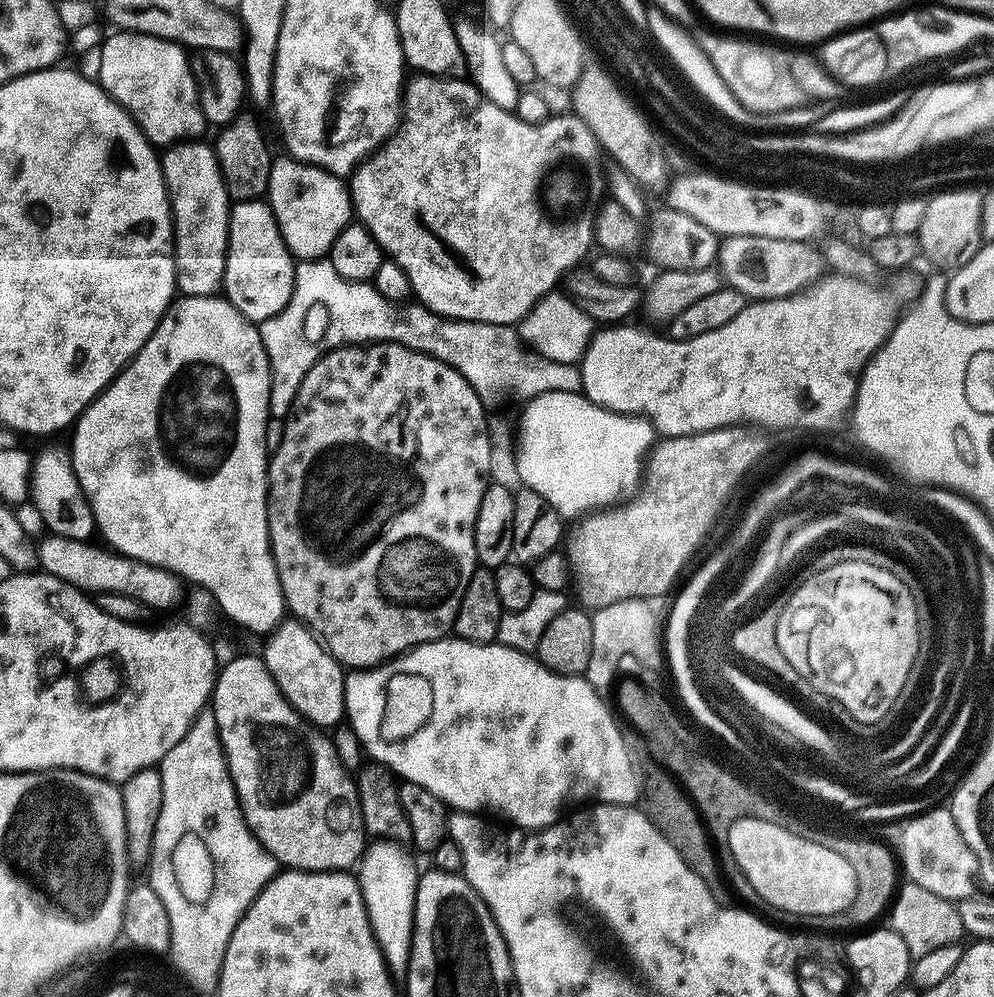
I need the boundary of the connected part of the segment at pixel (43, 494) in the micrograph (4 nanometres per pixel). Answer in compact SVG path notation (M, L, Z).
M44 448L34 456L30 464L30 504L36 507L37 514L44 519L47 531L53 536L91 541L97 531L92 508L72 468L71 455L65 449L63 452L60 448Z

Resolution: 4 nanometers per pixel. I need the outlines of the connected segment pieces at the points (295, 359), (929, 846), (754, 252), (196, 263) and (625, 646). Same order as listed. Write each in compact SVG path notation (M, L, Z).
M331 259L300 260L296 266L294 290L290 294L290 302L278 314L259 321L262 346L268 355L268 365L272 381L270 382L270 402L268 410L271 415L287 417L292 411L292 403L298 394L298 386L302 378L313 368L320 357L333 348L345 346L363 346L377 338L385 338L388 334L398 334L404 329L390 314L389 305L384 308L386 298L378 294L378 290L371 283L359 280L347 280L334 270Z
M929 807L927 811L914 815L903 821L904 829L900 832L900 852L898 848L898 860L902 865L904 872L911 883L923 886L925 890L930 890L930 894L938 894L942 898L959 902L962 900L971 900L977 895L976 880L978 884L978 865L976 856L966 846L966 840L958 830L951 811L947 807L935 808Z
M725 236L719 241L719 252L716 255L715 263L718 265L718 272L722 277L723 283L729 288L738 290L745 298L751 298L753 301L758 300L776 300L780 296L794 296L801 292L810 284L821 279L822 257L821 253L815 248L811 248L812 244L802 240L779 240L778 238L762 238L761 236Z
M182 142L167 149L163 153L162 167L164 169L164 185L168 188L168 195L172 205L172 223L174 225L174 255L176 257L176 287L184 296L216 296L224 283L224 259L228 256L228 214L230 211L230 197L228 189L224 187L224 175L220 173L220 164L216 160L213 145L200 144L204 142Z
M647 599L623 600L605 608L597 608L591 613L594 646L590 654L586 679L593 688L611 689L617 679L616 671L627 656L637 660L644 668L656 668L660 663L662 665L665 663L666 656L662 651L662 620L656 617L655 610L648 604L651 603Z

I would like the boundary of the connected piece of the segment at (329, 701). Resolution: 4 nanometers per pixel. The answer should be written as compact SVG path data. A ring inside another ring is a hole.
M284 618L267 637L268 645L262 651L264 664L270 670L280 692L301 716L321 730L331 730L345 719L344 678L345 669L340 661L324 647L307 624Z

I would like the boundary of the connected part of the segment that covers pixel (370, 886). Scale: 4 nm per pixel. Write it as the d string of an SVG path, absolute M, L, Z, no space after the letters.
M380 838L372 843L365 847L358 864L360 893L364 896L364 908L372 923L372 933L376 936L389 973L393 977L404 978L408 974L412 953L412 925L416 923L418 871L415 862L396 845L399 843L388 838Z

